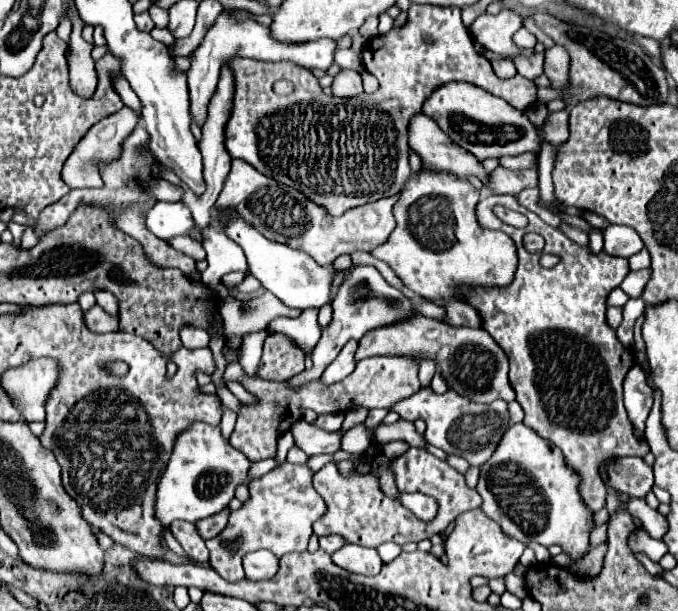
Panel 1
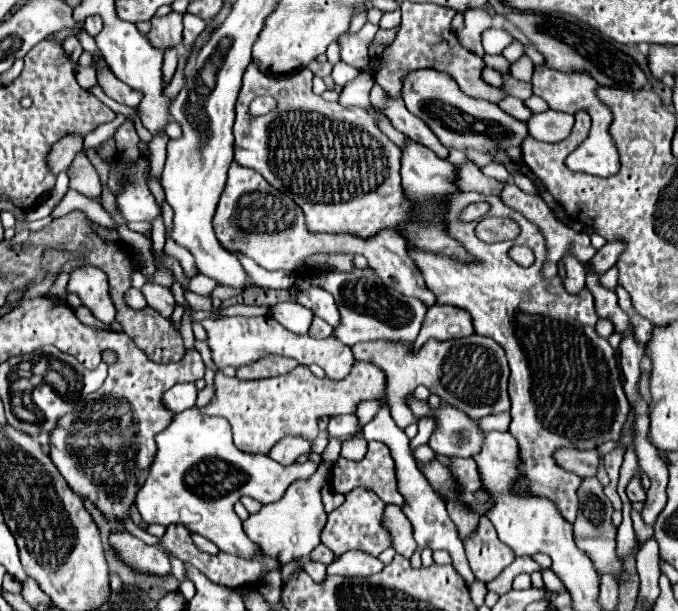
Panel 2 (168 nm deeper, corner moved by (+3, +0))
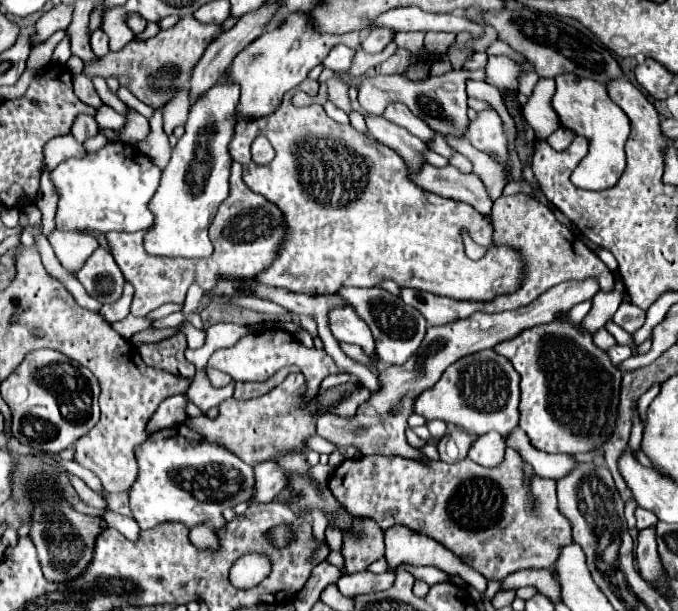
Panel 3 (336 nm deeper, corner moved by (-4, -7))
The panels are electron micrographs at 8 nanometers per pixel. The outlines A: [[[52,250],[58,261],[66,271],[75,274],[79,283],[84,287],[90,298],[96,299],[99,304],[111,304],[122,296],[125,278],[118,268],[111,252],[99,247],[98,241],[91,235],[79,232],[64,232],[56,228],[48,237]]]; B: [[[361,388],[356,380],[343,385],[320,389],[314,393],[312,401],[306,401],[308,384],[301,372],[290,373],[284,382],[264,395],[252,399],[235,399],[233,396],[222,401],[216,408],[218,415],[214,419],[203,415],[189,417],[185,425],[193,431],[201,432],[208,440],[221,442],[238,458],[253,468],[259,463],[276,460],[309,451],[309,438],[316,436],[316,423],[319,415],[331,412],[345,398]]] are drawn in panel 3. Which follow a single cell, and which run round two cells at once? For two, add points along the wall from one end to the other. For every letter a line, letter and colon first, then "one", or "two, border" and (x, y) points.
A: two, border (98, 246), (86, 260), (75, 274)
B: one

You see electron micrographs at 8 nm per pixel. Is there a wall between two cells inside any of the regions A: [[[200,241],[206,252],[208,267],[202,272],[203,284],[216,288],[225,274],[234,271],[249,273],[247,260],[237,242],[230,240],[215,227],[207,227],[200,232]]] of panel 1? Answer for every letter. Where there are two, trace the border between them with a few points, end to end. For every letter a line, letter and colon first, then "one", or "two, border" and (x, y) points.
A: one

